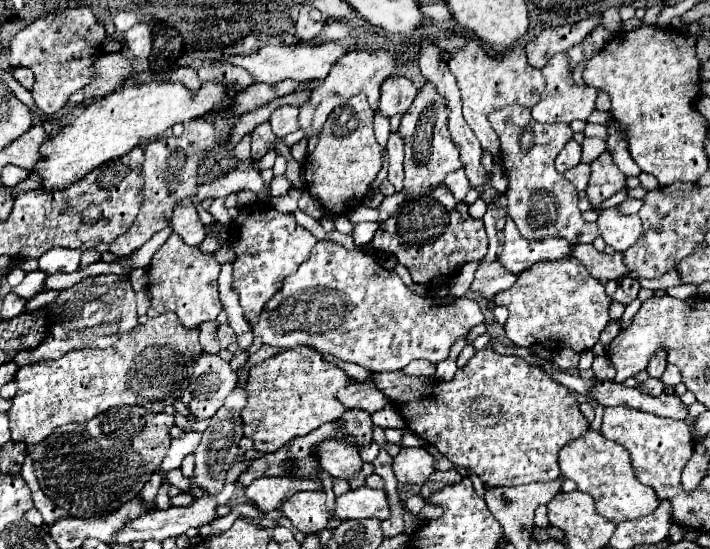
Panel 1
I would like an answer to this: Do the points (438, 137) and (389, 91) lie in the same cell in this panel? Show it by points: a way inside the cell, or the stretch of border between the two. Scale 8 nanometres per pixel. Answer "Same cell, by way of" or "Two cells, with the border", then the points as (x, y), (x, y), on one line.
Two cells, with the border (401, 115), (407, 115), (407, 113), (410, 111), (410, 108), (414, 103), (415, 97), (418, 95), (419, 89)

